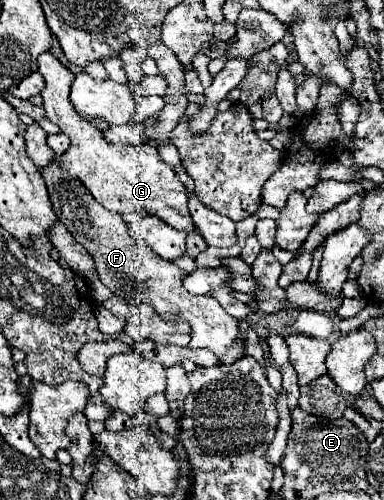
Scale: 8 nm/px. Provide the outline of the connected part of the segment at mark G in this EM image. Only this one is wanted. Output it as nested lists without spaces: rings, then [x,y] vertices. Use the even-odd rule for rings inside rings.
[[[52,52],[42,54],[38,58],[38,72],[44,76],[46,86],[40,92],[44,98],[46,118],[54,122],[60,132],[70,138],[70,148],[58,158],[58,164],[64,172],[78,178],[88,192],[106,209],[119,213],[128,224],[138,222],[144,216],[158,216],[180,232],[190,234],[194,230],[194,222],[188,214],[188,196],[184,192],[182,182],[174,174],[174,170],[160,158],[160,152],[152,144],[126,146],[126,144],[110,144],[102,138],[102,132],[92,124],[84,122],[70,104],[70,84],[74,74],[66,70]]]

